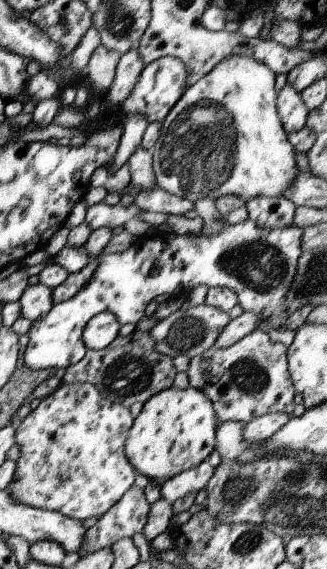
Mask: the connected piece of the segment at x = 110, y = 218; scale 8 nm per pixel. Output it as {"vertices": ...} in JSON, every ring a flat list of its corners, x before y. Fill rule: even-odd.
{"vertices":[[103,201,99,204,88,207,85,224,90,231,97,229,114,229,118,226,124,226,126,222,136,219,142,212,136,205,124,207,121,204,111,206]]}

